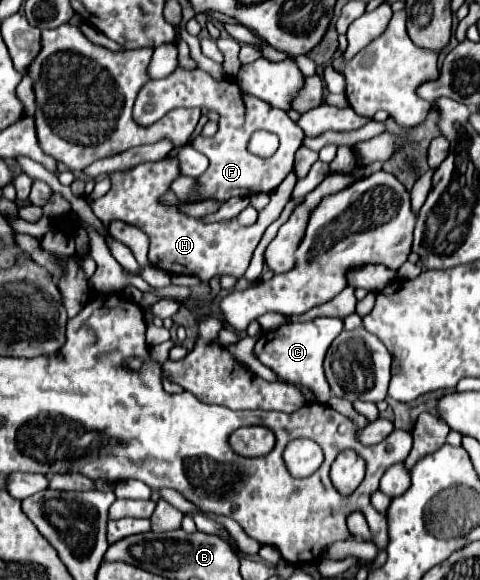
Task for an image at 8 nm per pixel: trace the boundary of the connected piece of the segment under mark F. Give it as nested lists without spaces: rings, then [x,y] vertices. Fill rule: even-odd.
[[[177,68],[173,74],[169,74],[163,80],[149,80],[147,88],[143,88],[137,96],[135,108],[133,108],[133,118],[137,124],[147,126],[155,124],[174,108],[209,108],[219,112],[219,130],[212,137],[198,135],[192,142],[201,154],[209,158],[209,168],[207,172],[199,178],[201,192],[197,200],[213,198],[213,200],[229,200],[231,196],[251,196],[257,192],[273,192],[281,180],[291,172],[294,164],[295,152],[302,145],[305,136],[303,130],[283,112],[281,108],[273,108],[271,104],[243,94],[235,82],[235,78],[225,78],[223,82],[215,82],[207,72],[195,68]],[[151,104],[153,110],[145,110],[145,106]],[[267,128],[269,132],[277,134],[281,140],[279,150],[273,154],[273,158],[259,158],[253,156],[247,150],[249,138],[255,130]]]

